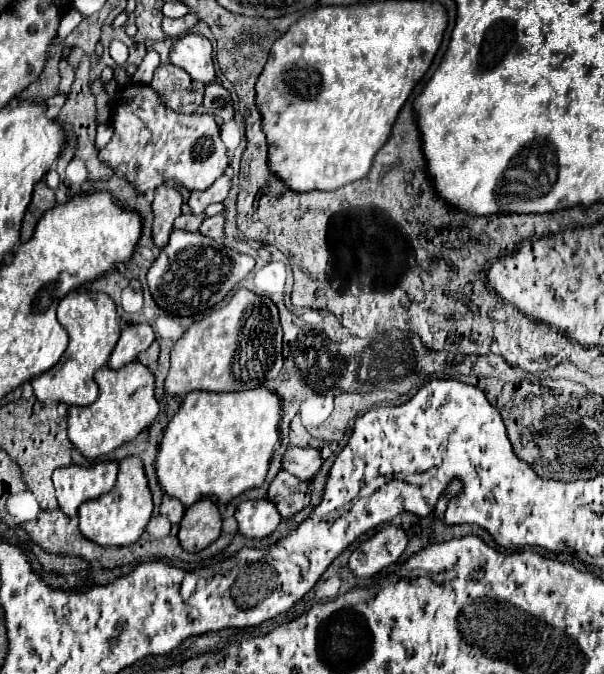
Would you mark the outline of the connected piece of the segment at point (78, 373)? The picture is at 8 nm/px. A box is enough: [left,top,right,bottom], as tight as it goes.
[30,291,120,407]

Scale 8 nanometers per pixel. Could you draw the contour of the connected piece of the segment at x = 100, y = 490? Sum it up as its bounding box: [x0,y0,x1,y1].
[52,461,118,517]

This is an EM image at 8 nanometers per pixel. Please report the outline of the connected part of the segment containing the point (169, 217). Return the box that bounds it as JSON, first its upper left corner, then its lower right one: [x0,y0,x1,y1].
[152,185,182,247]

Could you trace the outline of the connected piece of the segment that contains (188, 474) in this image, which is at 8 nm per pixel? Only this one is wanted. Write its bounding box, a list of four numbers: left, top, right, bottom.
[156,387,282,507]

